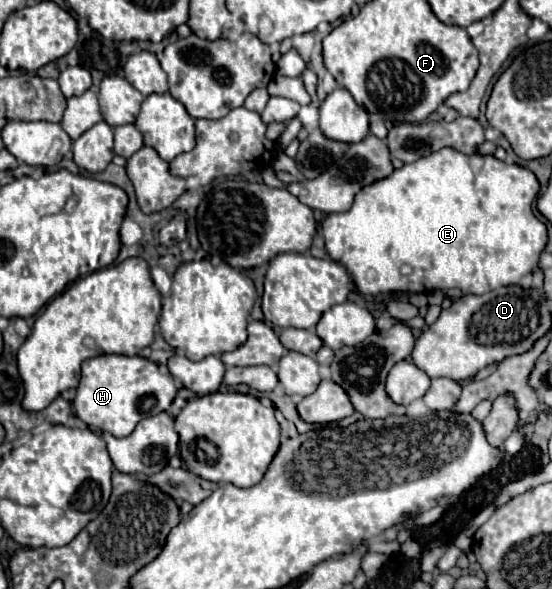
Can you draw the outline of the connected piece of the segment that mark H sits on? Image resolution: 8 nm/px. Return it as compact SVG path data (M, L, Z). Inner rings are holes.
M97 355L81 363L81 383L73 399L73 411L89 427L97 427L115 437L125 437L141 419L167 411L175 395L177 387L173 377L161 373L153 361L145 357Z

